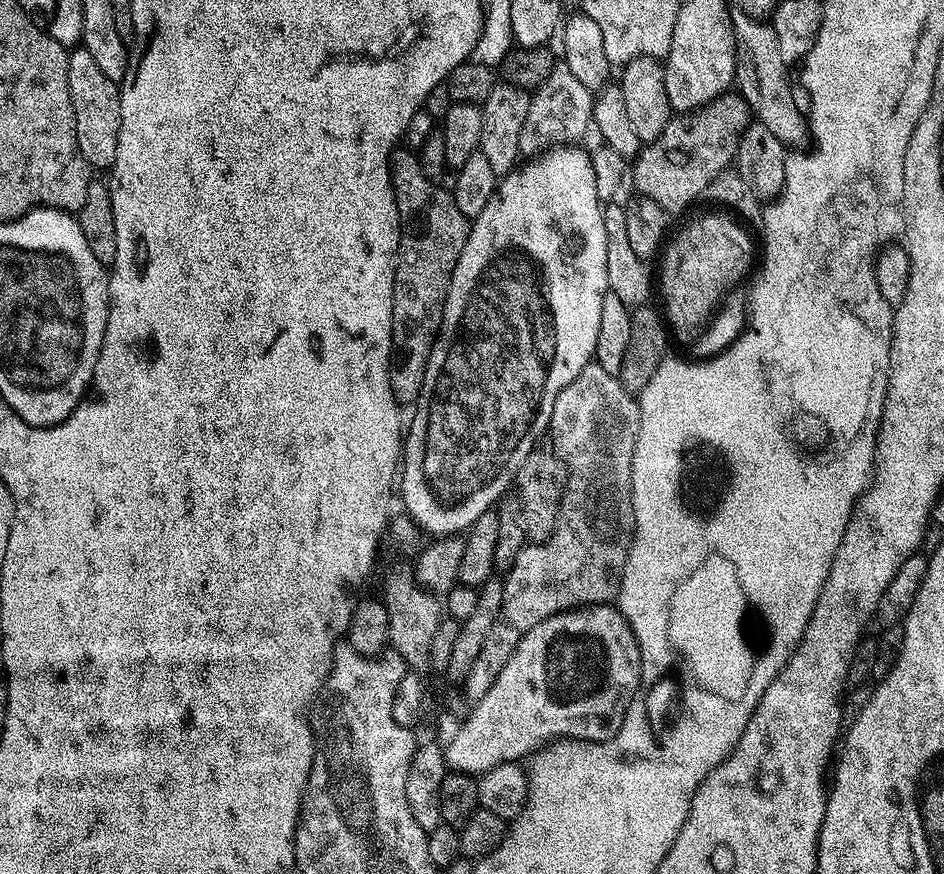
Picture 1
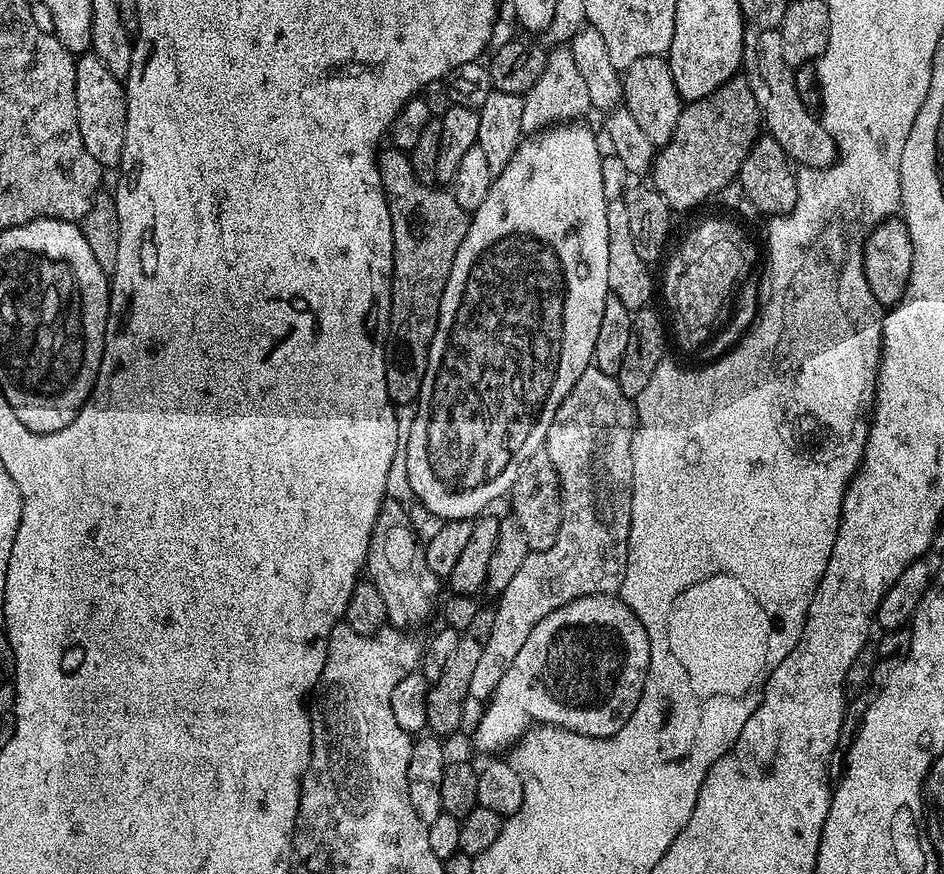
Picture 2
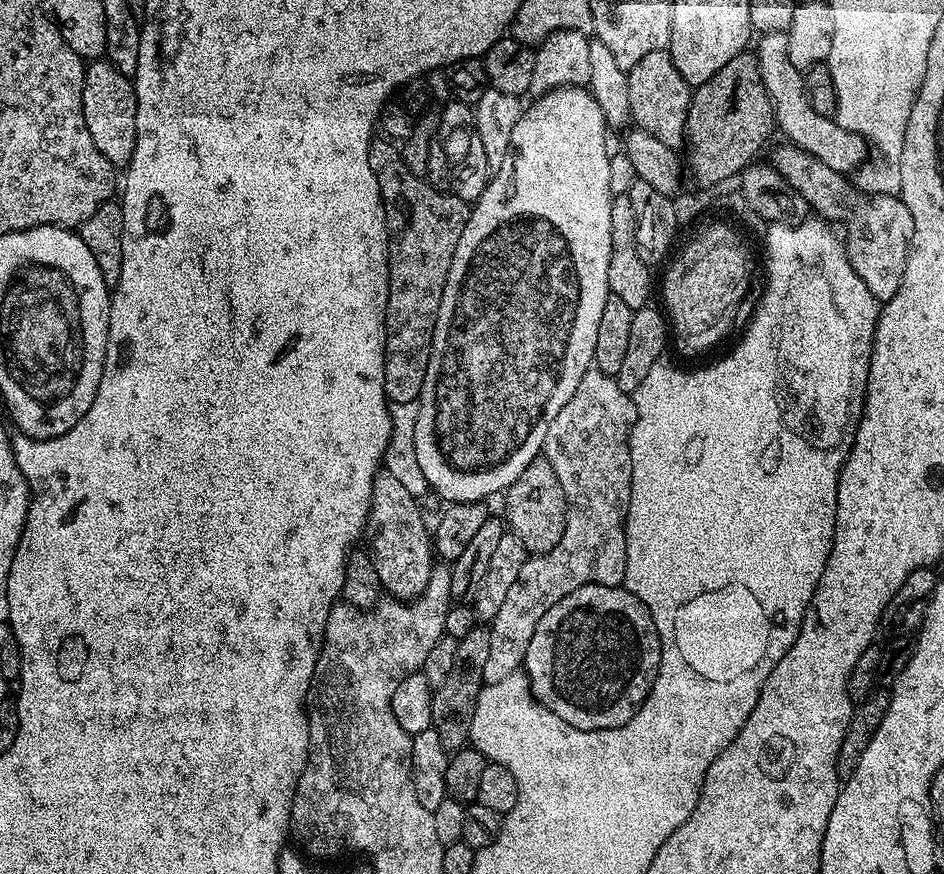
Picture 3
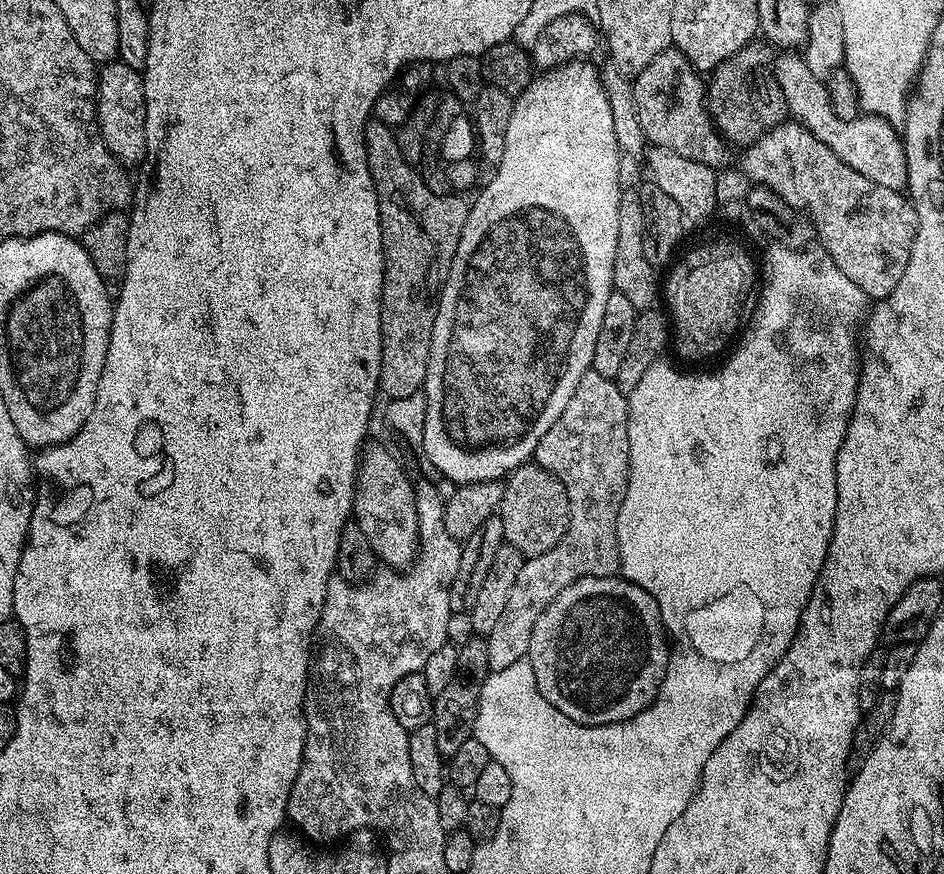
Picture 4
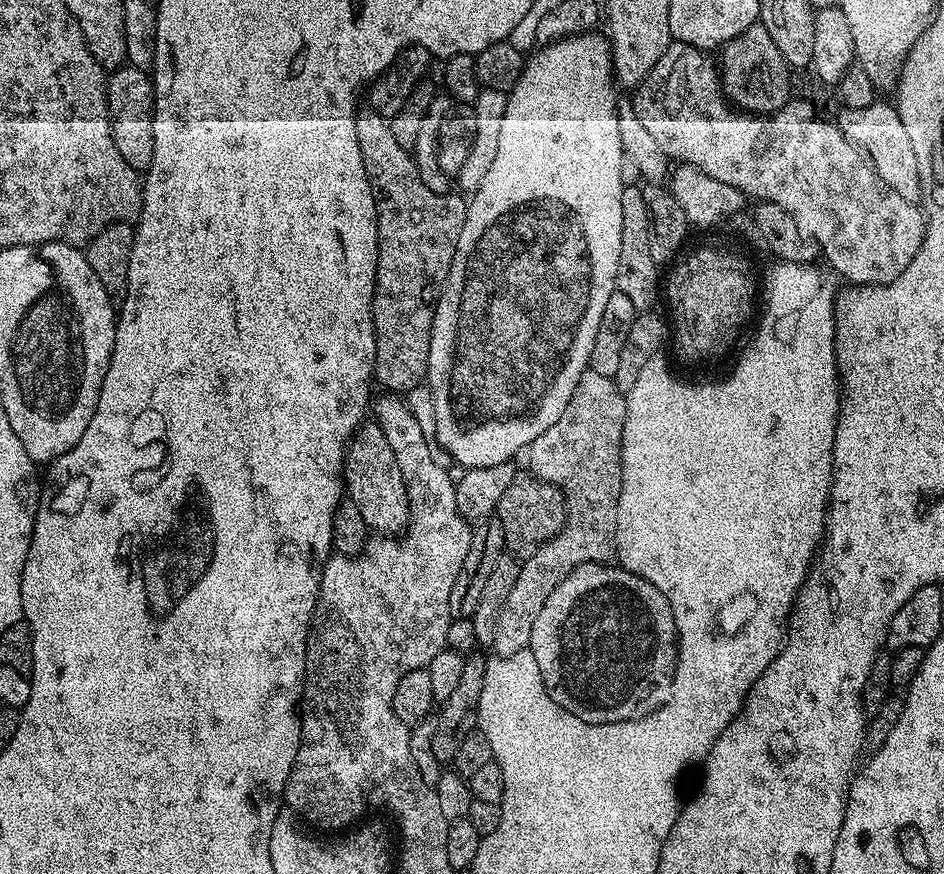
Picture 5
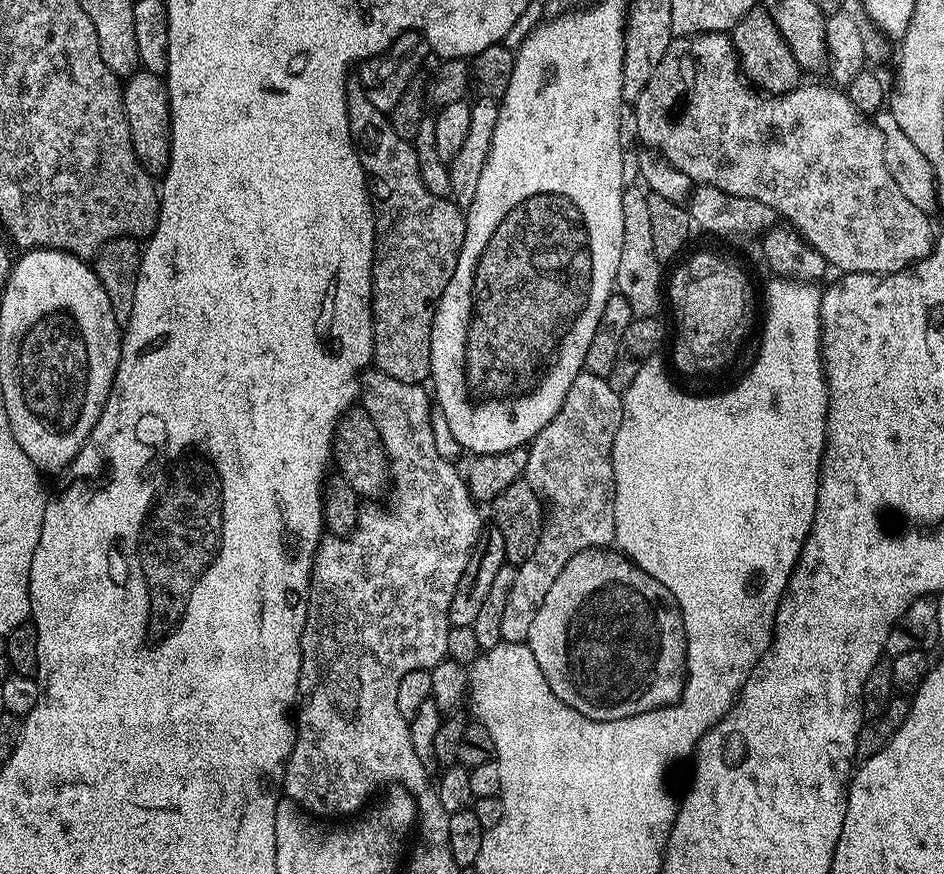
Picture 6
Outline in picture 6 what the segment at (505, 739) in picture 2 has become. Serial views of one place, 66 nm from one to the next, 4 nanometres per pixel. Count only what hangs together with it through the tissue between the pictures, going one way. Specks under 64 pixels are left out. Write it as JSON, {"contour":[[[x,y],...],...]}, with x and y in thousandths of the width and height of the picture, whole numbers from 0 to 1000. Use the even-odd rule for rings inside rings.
{"contour":[[[623,627],[620,632],[608,634],[608,638],[604,638],[604,643],[595,648],[595,657],[587,661],[587,670],[583,670],[583,676],[578,678],[578,689],[570,693],[570,703],[566,703],[566,716],[561,716],[557,736],[559,743],[566,748],[566,757],[570,757],[583,789],[587,789],[587,794],[592,801],[600,803],[600,808],[612,812],[627,824],[658,824],[694,810],[703,810],[708,805],[716,804],[725,788],[725,768],[729,757],[729,730],[718,689],[714,680],[710,680],[710,675],[706,675],[706,670],[697,666],[697,661],[689,661],[684,652],[677,650],[656,629]]]}

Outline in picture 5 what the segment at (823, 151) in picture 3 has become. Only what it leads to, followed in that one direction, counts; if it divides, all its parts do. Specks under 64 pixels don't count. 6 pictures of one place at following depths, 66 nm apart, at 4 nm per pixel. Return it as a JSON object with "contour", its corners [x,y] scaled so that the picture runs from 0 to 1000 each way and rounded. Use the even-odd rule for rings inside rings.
{"contour":[[[927,117],[916,125],[897,125],[888,136],[888,145],[906,169],[922,184],[925,195],[943,213],[956,222],[956,227],[967,231],[975,228],[975,204],[970,199],[970,182],[968,172],[964,168],[964,157],[960,154],[960,144],[956,144],[956,135],[944,118]]]}

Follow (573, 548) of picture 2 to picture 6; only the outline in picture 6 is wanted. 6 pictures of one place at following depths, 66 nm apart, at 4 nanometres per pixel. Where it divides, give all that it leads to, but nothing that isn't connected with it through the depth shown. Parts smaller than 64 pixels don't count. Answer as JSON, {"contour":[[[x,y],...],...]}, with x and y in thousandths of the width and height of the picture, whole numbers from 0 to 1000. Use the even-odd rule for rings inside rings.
{"contour":[[[617,424],[608,437],[604,437],[604,446],[600,446],[600,455],[587,474],[587,478],[558,509],[560,527],[557,530],[554,548],[559,550],[578,578],[576,605],[570,616],[570,625],[566,625],[566,634],[557,638],[547,651],[544,670],[540,670],[540,680],[536,684],[536,698],[532,698],[532,733],[535,737],[554,737],[561,725],[561,716],[566,716],[566,703],[570,703],[570,693],[578,689],[578,678],[587,670],[587,661],[595,657],[595,648],[608,638],[608,634],[620,632],[623,627],[644,627],[653,617],[650,606],[650,533],[648,532],[648,507],[655,497],[655,487],[659,483],[658,450],[646,443],[643,434]]]}

